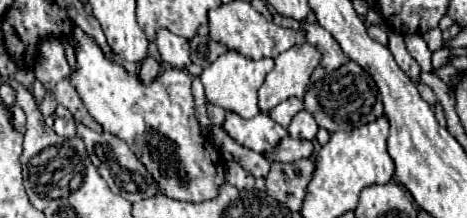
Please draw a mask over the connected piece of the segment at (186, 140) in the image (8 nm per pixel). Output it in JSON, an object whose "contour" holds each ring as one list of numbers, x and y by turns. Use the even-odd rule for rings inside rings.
{"contour":[[75,26,69,36,75,42,75,70,69,80,103,130,123,138,131,146,137,158,155,176,159,192,165,196,183,202,215,198,217,188,225,182,225,164,217,148,203,138,199,130,189,74,185,70,167,68,151,84,143,84,137,76,129,76,121,64,111,62,81,28]]}

